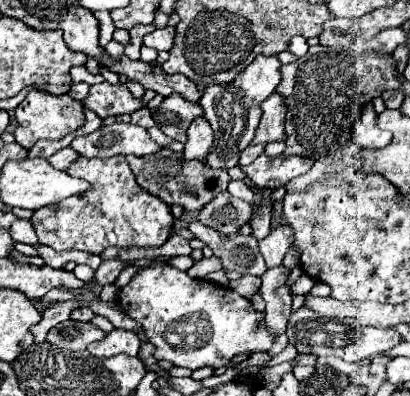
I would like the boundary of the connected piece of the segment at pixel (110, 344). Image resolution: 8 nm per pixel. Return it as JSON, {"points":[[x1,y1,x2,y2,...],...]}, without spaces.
{"points":[[115,328,107,334,107,340,91,344,87,350,93,356,115,356,115,354,121,354,121,352,125,352,127,356,137,356,139,344,141,344,139,336,133,330]]}

